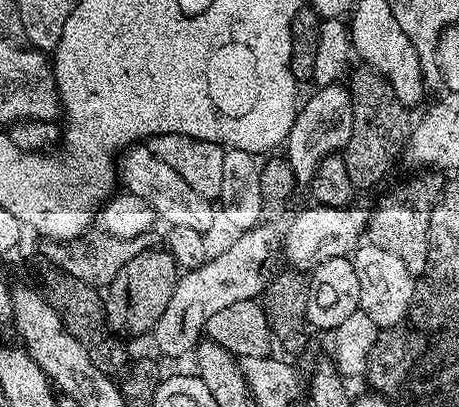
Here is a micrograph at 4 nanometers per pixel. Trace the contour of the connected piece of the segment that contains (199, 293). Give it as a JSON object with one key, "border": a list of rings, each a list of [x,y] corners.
{"border":[[[259,223],[253,229],[237,234],[238,238],[223,253],[209,258],[205,265],[191,268],[179,276],[176,291],[172,291],[172,299],[168,299],[168,307],[164,307],[164,315],[154,324],[152,338],[154,345],[166,357],[182,357],[193,354],[194,346],[200,340],[208,319],[224,311],[224,307],[232,307],[232,303],[244,303],[261,298],[262,292],[270,282],[272,268],[270,264],[274,256],[279,256],[284,245],[284,233],[274,225]]]}

